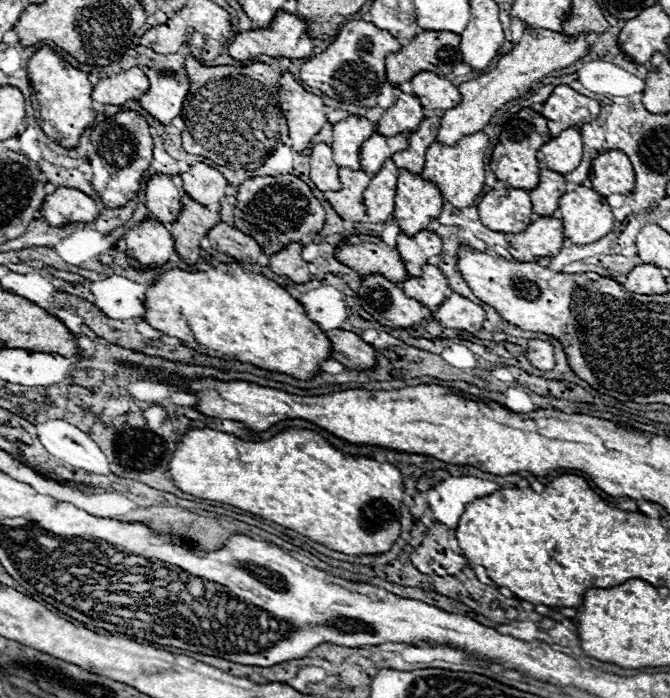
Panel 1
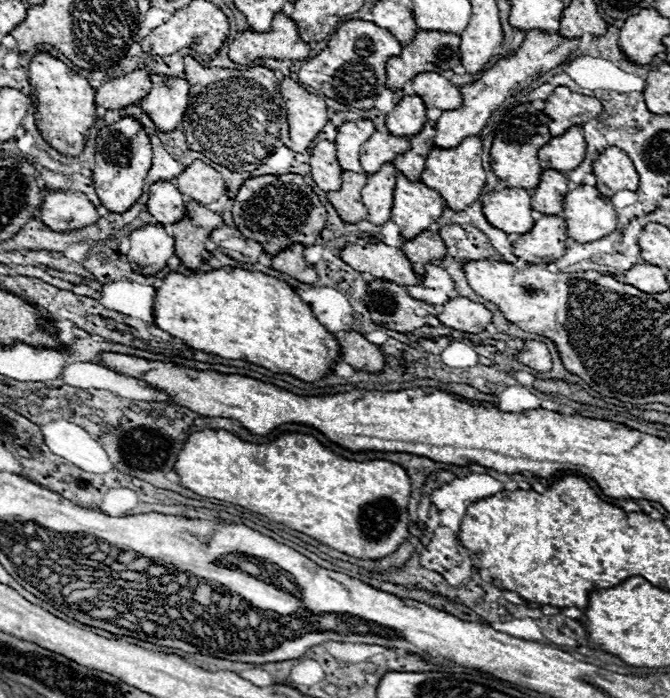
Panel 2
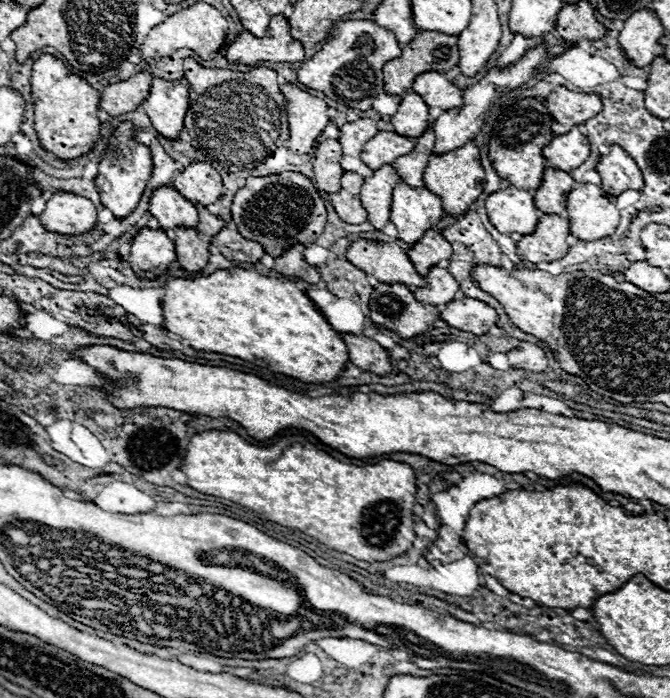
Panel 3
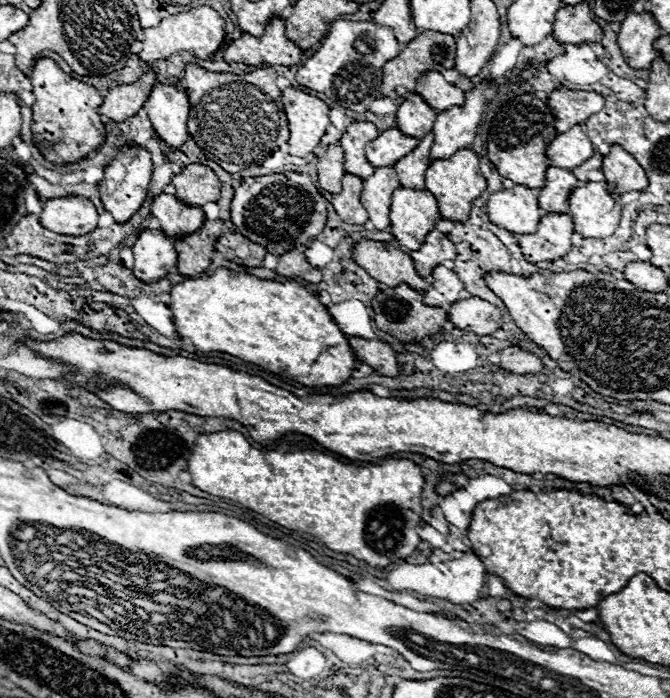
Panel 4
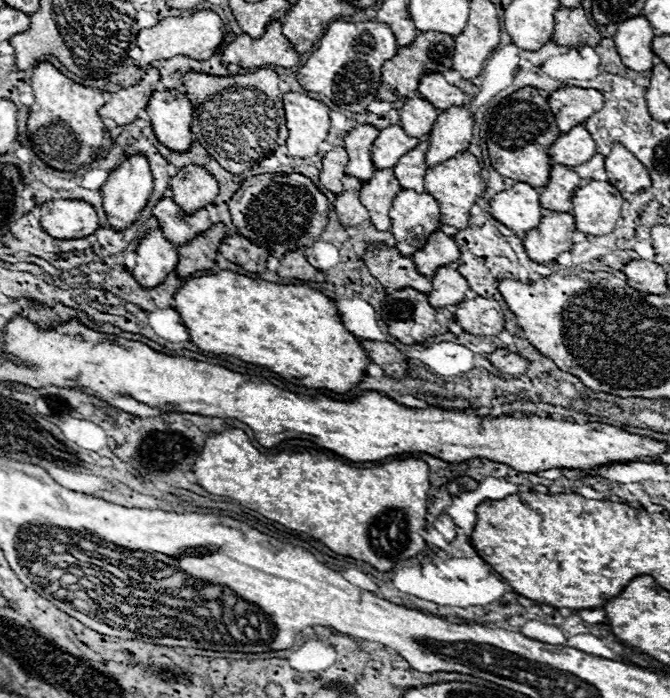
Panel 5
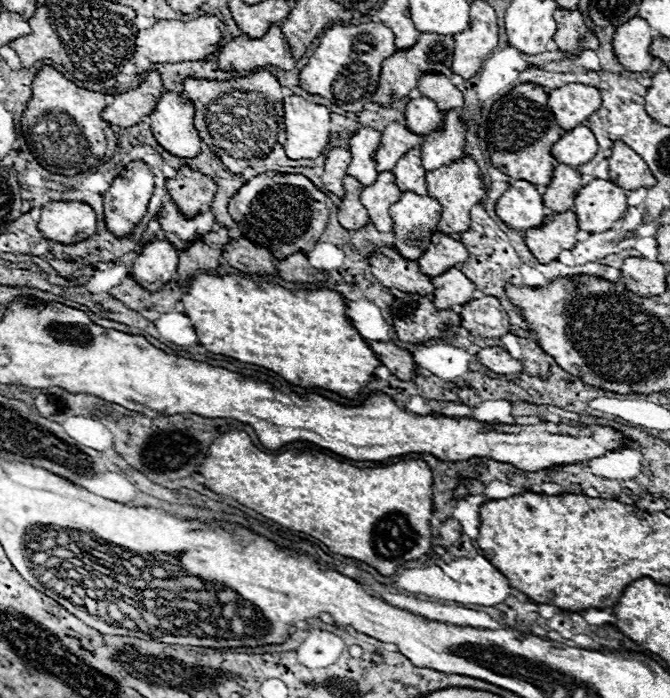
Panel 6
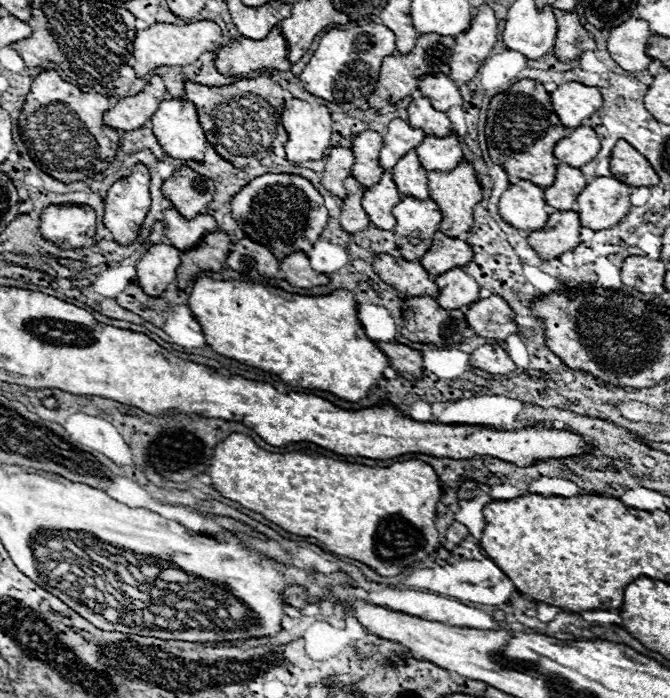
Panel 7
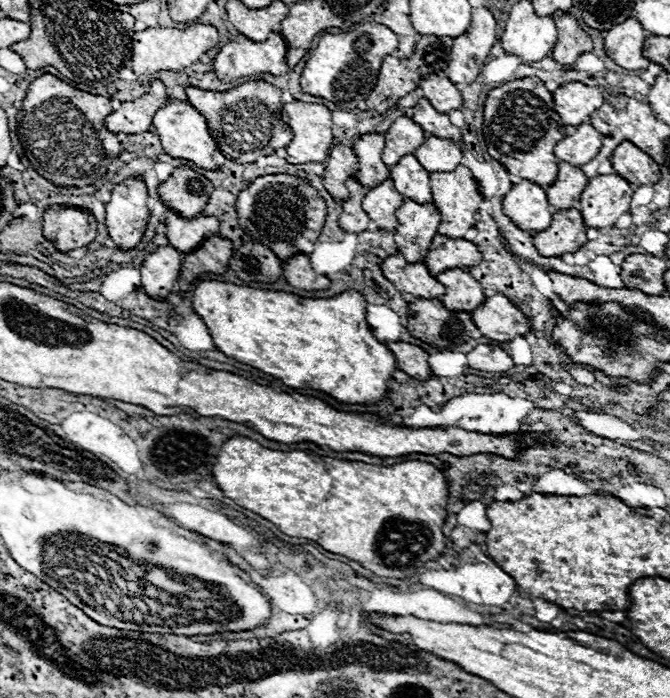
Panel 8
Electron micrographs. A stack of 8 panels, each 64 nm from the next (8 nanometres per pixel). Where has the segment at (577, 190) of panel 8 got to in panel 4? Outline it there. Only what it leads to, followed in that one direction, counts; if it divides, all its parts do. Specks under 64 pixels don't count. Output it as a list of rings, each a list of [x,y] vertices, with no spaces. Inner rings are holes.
[[[550,166],[546,170],[546,184],[540,188],[538,204],[546,212],[568,214],[568,196],[578,186],[578,180],[572,172]]]

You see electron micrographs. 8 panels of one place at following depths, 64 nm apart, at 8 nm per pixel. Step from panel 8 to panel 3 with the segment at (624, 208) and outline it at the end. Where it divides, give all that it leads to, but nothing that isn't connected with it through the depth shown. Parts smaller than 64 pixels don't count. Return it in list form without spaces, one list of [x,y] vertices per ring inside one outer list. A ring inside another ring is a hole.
[[[582,184],[566,196],[570,234],[578,240],[598,240],[614,234],[620,212],[614,200],[596,184]]]

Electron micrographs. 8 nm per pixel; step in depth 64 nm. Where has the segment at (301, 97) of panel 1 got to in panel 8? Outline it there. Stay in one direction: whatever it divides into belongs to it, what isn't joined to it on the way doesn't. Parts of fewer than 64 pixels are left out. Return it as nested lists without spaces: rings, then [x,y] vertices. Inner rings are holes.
[[[294,100],[292,104],[284,104],[282,120],[292,128],[292,142],[286,146],[286,162],[290,164],[306,164],[306,162],[324,162],[328,158],[332,146],[332,114],[322,104],[308,104]]]

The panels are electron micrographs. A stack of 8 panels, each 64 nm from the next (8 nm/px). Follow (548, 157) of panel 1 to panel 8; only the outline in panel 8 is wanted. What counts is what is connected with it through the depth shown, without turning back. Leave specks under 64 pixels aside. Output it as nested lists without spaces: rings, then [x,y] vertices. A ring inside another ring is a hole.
[[[580,124],[572,136],[566,136],[556,144],[554,154],[572,166],[584,166],[600,152],[600,142],[602,134],[598,130],[590,124]]]

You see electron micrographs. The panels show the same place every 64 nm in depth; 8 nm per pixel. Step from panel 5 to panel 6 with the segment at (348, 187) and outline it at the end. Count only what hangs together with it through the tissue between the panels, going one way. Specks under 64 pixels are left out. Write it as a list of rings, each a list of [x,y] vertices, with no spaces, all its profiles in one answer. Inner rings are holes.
[[[346,176],[344,188],[346,188],[346,194],[338,204],[338,222],[346,230],[360,230],[362,226],[366,226],[370,222],[366,208],[360,204],[360,194],[362,194],[364,186],[358,180],[354,180],[352,176]]]

